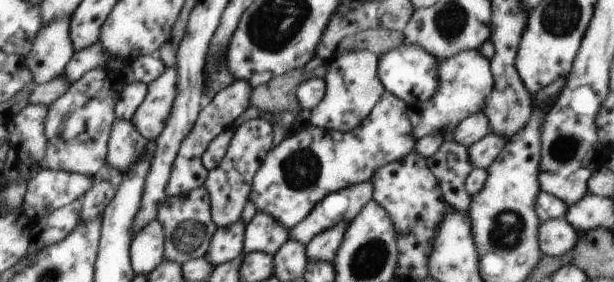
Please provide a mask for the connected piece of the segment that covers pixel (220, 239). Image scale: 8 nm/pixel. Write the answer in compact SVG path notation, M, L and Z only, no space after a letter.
M242 219L225 227L217 227L204 257L212 266L227 263L242 254L245 224Z

